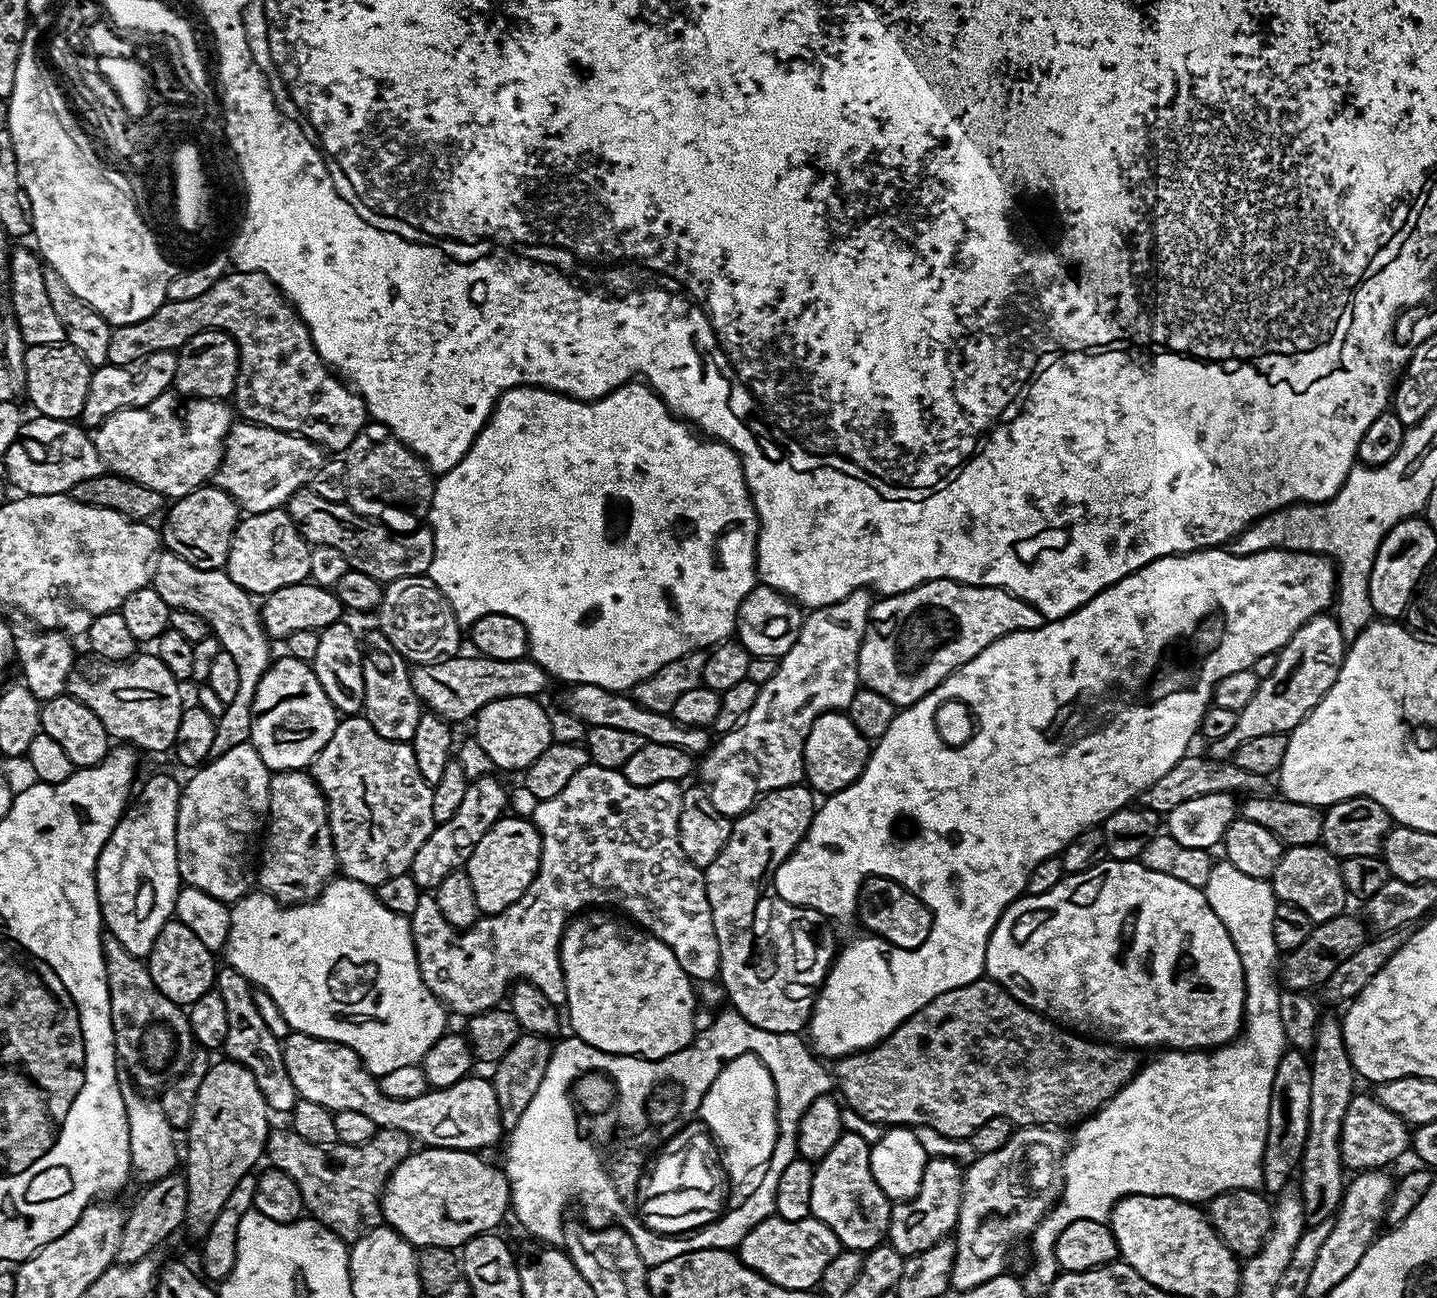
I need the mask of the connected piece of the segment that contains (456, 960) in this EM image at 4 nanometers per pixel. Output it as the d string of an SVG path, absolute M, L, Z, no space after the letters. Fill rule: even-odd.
M588 763L574 774L574 778L570 778L562 794L539 801L530 813L530 819L542 838L542 858L534 882L530 882L526 894L522 894L518 902L496 916L481 915L475 926L463 929L464 940L444 940L446 925L442 910L438 910L438 902L427 895L420 895L410 919L422 982L445 1009L453 1013L456 1011L463 1018L497 1007L507 997L514 982L538 986L550 1002L564 1006L566 978L560 965L560 939L573 917L583 913L580 911L591 904L621 908L629 921L657 936L670 946L670 950L674 950L674 958L678 958L682 970L686 970L693 981L715 981L720 975L718 934L714 934L714 918L710 914L710 898L706 898L703 871L694 866L686 854L682 854L682 842L678 842L681 806L680 784L658 782L658 786L634 786L626 782L623 771Z

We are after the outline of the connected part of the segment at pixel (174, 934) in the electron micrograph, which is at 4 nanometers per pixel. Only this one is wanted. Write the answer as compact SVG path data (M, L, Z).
M173 918L166 922L166 926L162 926L158 938L154 938L154 946L146 963L150 978L154 978L154 986L158 986L158 990L162 990L170 1002L187 1006L198 1002L202 994L213 991L218 971L216 959L213 952L206 950L204 943L187 926L182 926L180 920Z

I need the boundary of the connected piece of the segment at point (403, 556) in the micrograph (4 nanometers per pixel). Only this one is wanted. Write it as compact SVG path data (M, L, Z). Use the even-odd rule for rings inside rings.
M311 487L294 493L287 502L286 510L309 545L333 547L346 558L351 571L370 574L370 578L381 582L423 576L434 558L434 534L431 528L421 526L412 532L392 532L385 524L359 516L346 502L339 504L318 498Z

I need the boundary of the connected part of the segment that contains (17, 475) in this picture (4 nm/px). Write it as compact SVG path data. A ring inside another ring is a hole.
M43 418L44 457L39 460L23 442L17 442L6 450L2 464L8 471L8 480L17 489L17 493L25 496L45 496L71 493L78 482L98 480L105 475L106 469L96 449L95 439L79 423L58 418Z

